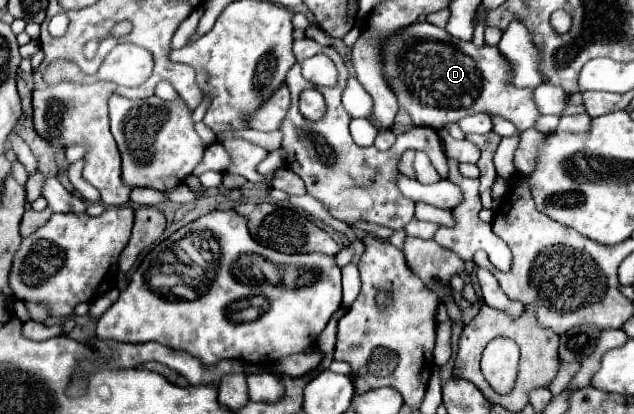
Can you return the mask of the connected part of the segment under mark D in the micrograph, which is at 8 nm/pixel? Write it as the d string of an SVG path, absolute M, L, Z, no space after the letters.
M429 22L413 24L399 32L395 40L387 40L383 64L391 90L399 98L399 106L411 114L415 126L441 130L449 122L483 112L503 116L519 130L527 130L535 128L541 116L533 100L533 88L517 88L511 84L513 68L497 46L475 46L473 42L455 40L447 30Z

